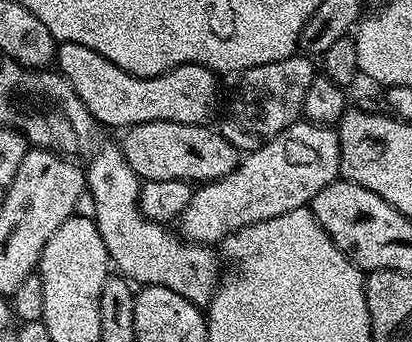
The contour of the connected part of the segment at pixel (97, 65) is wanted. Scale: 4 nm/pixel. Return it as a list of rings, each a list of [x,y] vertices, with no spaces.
[[[59,43],[54,62],[60,75],[73,85],[77,97],[89,113],[104,128],[136,127],[149,121],[206,124],[219,103],[219,83],[216,72],[196,63],[186,63],[157,77],[137,77],[113,65],[101,53],[85,49],[85,45]]]

